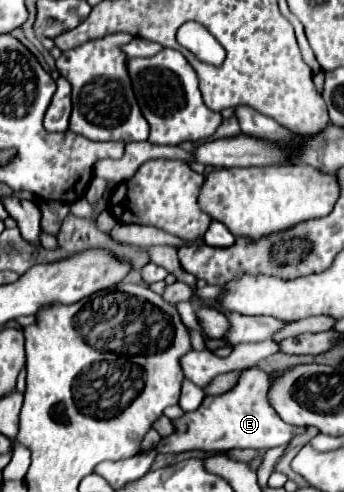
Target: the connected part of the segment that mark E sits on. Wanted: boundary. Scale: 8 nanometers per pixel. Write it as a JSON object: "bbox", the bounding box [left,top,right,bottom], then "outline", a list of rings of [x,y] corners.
{"bbox":[158,368,306,454],"outline":[[[258,368],[242,370],[238,384],[222,396],[206,396],[202,406],[194,412],[184,414],[174,420],[176,432],[166,436],[158,444],[158,452],[162,454],[178,454],[186,450],[204,450],[204,452],[226,452],[232,448],[256,448],[268,450],[276,446],[288,446],[292,438],[306,432],[306,428],[290,428],[290,424],[282,422],[282,418],[274,412],[268,402],[268,374]]]}

